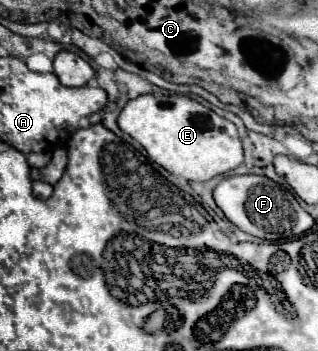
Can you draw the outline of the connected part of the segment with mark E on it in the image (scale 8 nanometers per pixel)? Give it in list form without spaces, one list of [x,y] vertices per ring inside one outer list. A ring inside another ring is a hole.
[[[182,94],[140,95],[124,106],[118,116],[118,126],[122,132],[138,140],[156,164],[188,182],[208,182],[210,178],[226,174],[244,162],[236,126]]]

